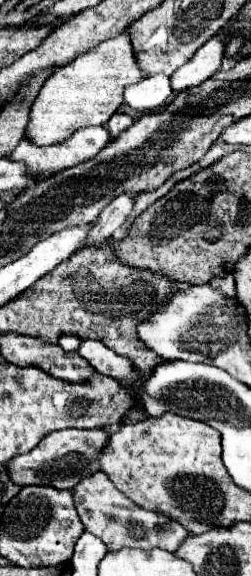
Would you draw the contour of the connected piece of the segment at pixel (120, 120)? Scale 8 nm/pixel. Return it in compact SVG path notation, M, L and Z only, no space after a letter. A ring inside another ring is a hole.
M114 113L110 117L110 121L106 123L106 129L110 131L112 137L118 137L122 131L126 131L130 125L134 123L134 119L130 115L124 115L124 113Z

